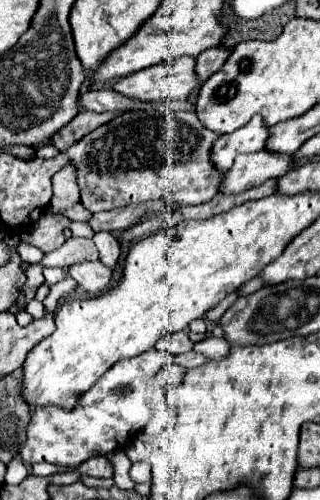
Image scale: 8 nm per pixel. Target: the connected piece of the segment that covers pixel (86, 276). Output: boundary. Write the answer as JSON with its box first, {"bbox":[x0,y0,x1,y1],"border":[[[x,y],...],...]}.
{"bbox":[68,262,112,294],"border":[[[84,262],[84,264],[74,264],[70,266],[68,274],[82,286],[88,294],[102,294],[104,288],[112,280],[112,270],[104,266],[102,262]]]}

